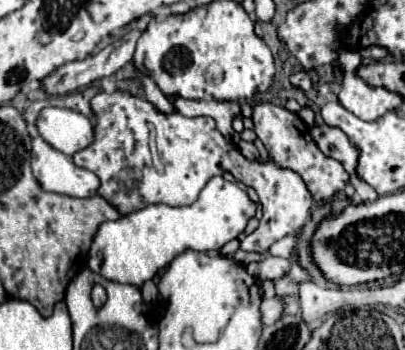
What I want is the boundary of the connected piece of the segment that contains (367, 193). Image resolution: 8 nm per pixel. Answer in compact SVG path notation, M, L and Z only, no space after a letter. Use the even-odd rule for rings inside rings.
M357 174L350 175L350 181L355 189L354 195L351 198L353 204L374 201L377 199L377 192L365 181L360 179Z

